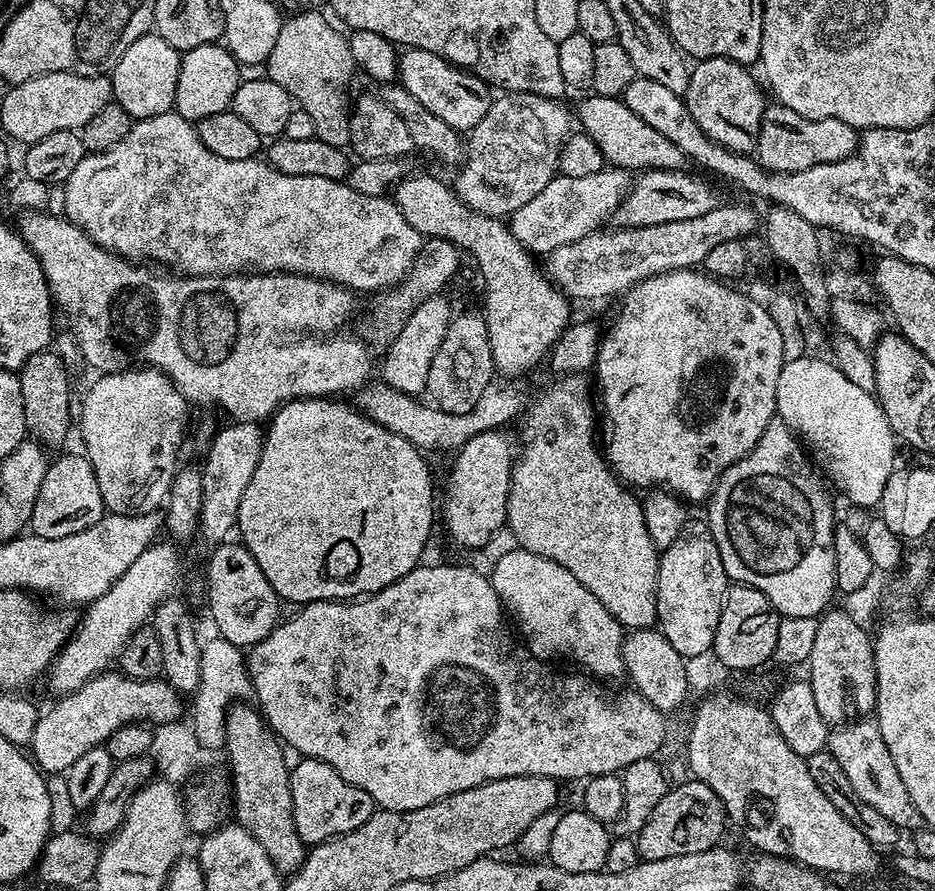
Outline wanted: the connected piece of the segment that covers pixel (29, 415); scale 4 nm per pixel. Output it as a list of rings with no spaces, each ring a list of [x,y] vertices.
[[[45,350],[34,354],[18,369],[22,386],[22,410],[26,414],[26,433],[45,450],[60,448],[68,440],[68,431],[74,428],[72,384],[68,381],[65,357],[59,351]]]

